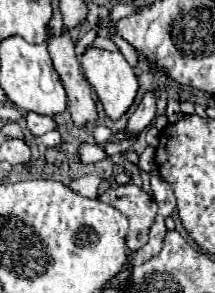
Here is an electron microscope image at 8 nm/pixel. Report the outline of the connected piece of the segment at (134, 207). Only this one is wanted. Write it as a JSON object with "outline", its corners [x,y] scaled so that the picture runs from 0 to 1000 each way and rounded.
{"outline":[[[577,628],[540,642],[502,642],[474,669],[474,689],[549,710],[605,751],[595,792],[595,846],[623,860],[688,826],[688,792],[726,751],[735,696],[707,662],[670,655],[633,628]]]}

